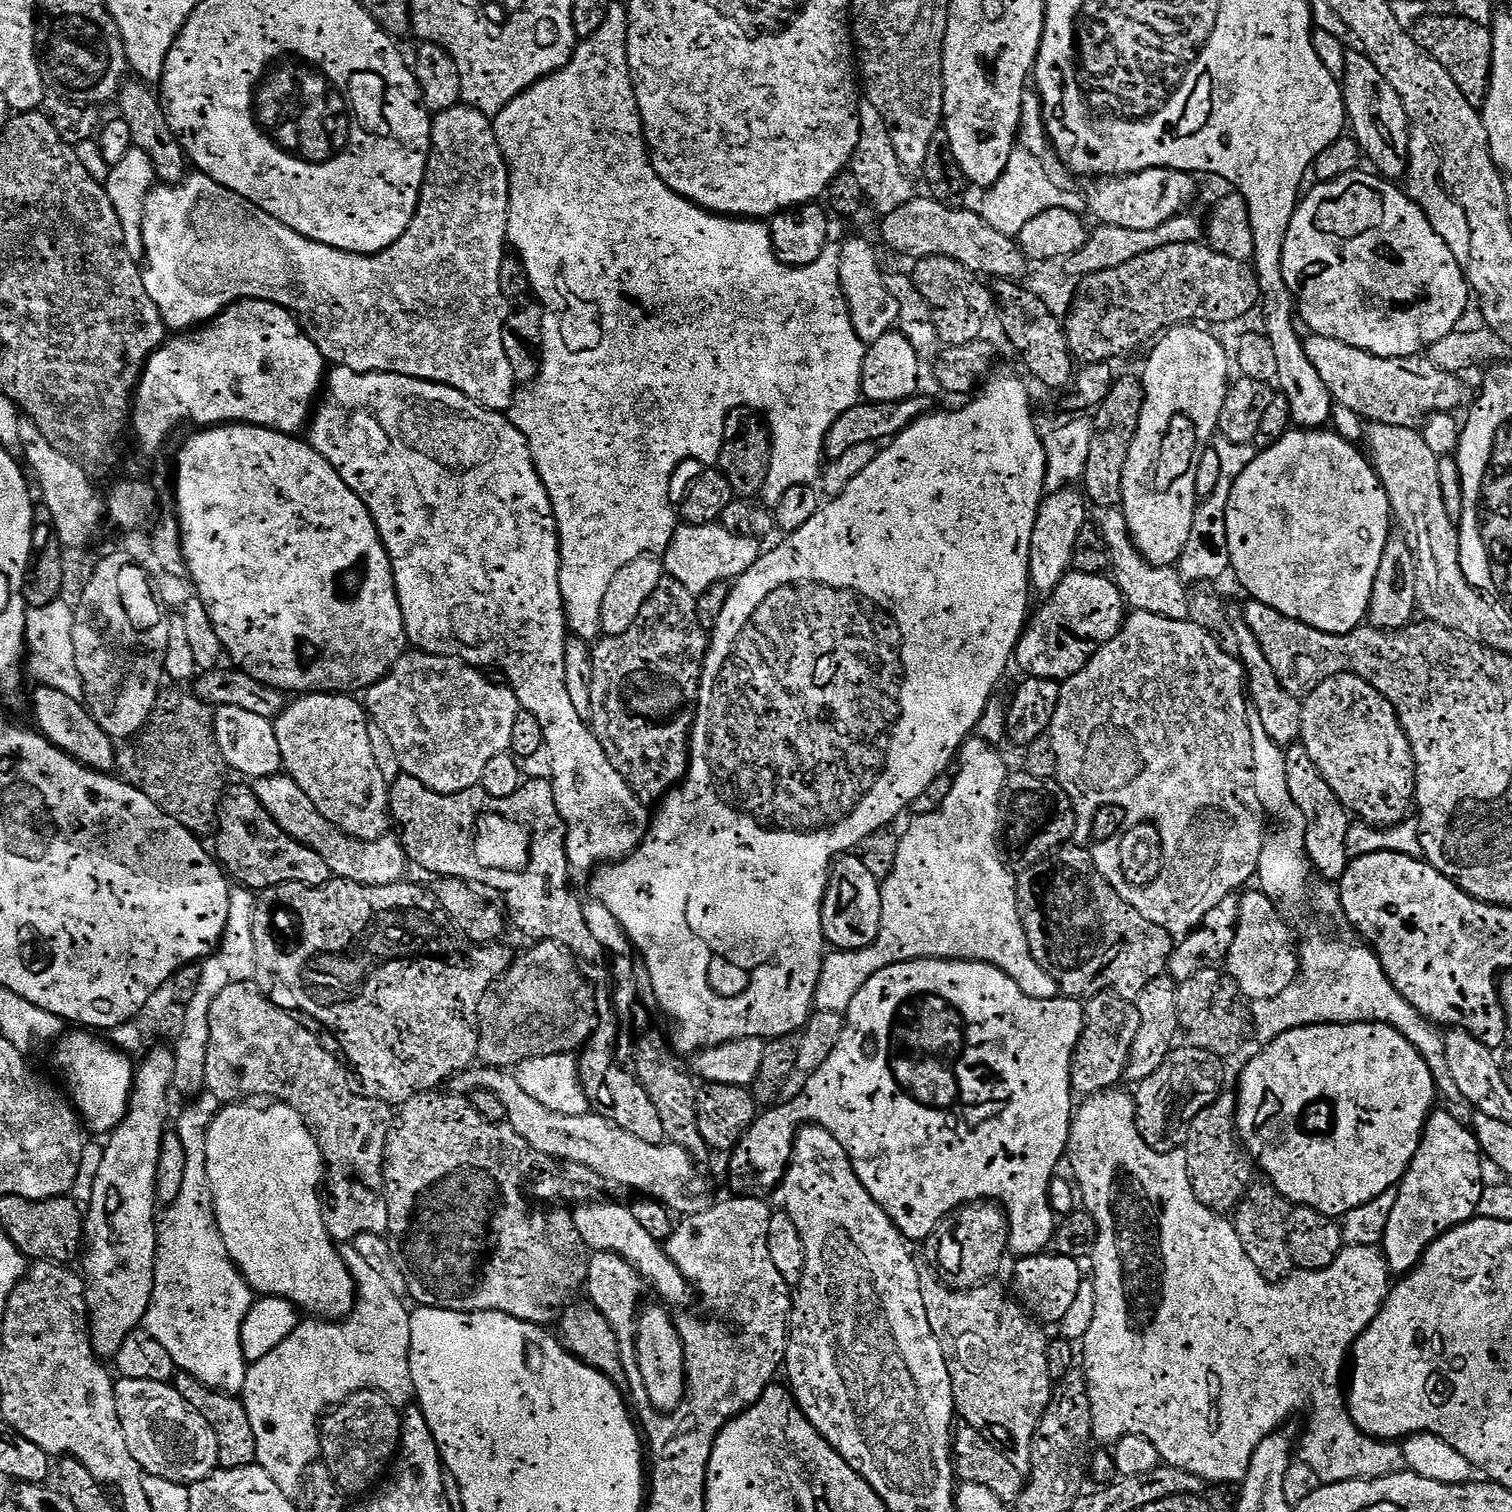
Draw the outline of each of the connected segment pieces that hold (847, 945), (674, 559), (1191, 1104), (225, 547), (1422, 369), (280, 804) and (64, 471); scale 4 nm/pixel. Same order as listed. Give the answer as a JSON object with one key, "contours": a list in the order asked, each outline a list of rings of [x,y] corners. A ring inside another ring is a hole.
{"contours":[[[[845,854],[835,861],[828,878],[824,905],[820,908],[824,938],[833,949],[857,952],[870,947],[878,938],[882,926],[881,887],[881,881],[876,880],[870,870],[866,870],[859,855]]],[[[719,523],[680,526],[677,527],[670,546],[662,554],[664,571],[680,582],[686,590],[701,594],[723,580],[732,582],[744,572],[748,572],[750,566],[754,566],[754,562],[762,554],[762,548],[755,542],[757,543],[751,535],[730,534],[720,527]]],[[[1174,1048],[1163,1060],[1158,1075],[1143,1081],[1138,1107],[1136,1109],[1137,1128],[1144,1140],[1152,1147],[1159,1149],[1164,1139],[1181,1139],[1193,1122],[1217,1100],[1223,1089],[1226,1078],[1225,1059],[1210,1053],[1206,1048]]],[[[257,424],[208,426],[193,432],[196,433],[181,446],[180,450],[178,449],[178,455],[175,457],[176,504],[180,520],[181,550],[188,564],[190,581],[192,580],[193,586],[196,587],[195,595],[204,603],[227,659],[229,656],[233,660],[231,663],[250,678],[285,694],[291,692],[296,692],[292,694],[360,694],[373,688],[383,676],[388,675],[404,655],[408,635],[404,629],[402,606],[396,593],[388,551],[380,541],[374,518],[362,502],[362,498],[354,494],[354,490],[350,490],[346,482],[342,482],[338,470],[334,470],[334,466],[330,466],[330,462],[326,462],[322,454],[315,452],[311,443],[304,441],[303,444],[302,441],[296,440],[300,438],[295,435],[275,432],[273,428],[259,428]],[[362,558],[369,565],[369,577],[364,592],[360,592],[357,600],[339,600],[332,580],[336,580],[336,575],[343,568],[351,567],[356,560]]],[[[1316,333],[1307,335],[1305,337],[1304,350],[1306,356],[1305,360],[1312,362],[1312,366],[1316,368],[1316,372],[1318,372],[1320,378],[1322,378],[1323,384],[1327,386],[1328,393],[1332,397],[1333,401],[1339,407],[1342,405],[1346,409],[1364,417],[1364,420],[1368,422],[1378,422],[1392,426],[1416,428],[1419,427],[1429,416],[1435,412],[1447,412],[1449,414],[1453,413],[1456,410],[1454,408],[1458,407],[1464,398],[1464,388],[1461,382],[1458,380],[1460,378],[1453,372],[1436,368],[1433,364],[1430,364],[1427,358],[1423,358],[1421,355],[1399,356],[1398,358],[1382,358],[1381,356],[1371,355],[1366,351],[1358,350],[1357,347],[1346,346],[1345,343],[1340,343],[1337,339],[1326,338],[1325,336],[1318,335]]],[[[279,774],[257,779],[254,784],[254,795],[286,835],[314,850],[324,859],[333,877],[362,886],[390,886],[399,884],[405,879],[404,845],[395,835],[381,836],[378,840],[356,840],[353,836],[348,836],[332,826],[316,809],[314,802],[306,798],[298,782],[291,780],[288,775]]],[[[24,422],[21,423],[21,444],[20,447],[22,449],[22,455],[24,454],[25,458],[28,459],[27,467],[30,469],[32,467],[31,475],[34,477],[36,475],[36,480],[38,483],[40,483],[40,492],[42,495],[44,495],[44,504],[46,507],[48,507],[48,512],[50,515],[52,515],[52,524],[54,527],[56,527],[56,532],[54,531],[55,539],[59,540],[61,545],[67,546],[68,544],[72,548],[80,548],[83,546],[83,544],[88,544],[91,542],[92,539],[96,536],[96,531],[100,528],[100,523],[105,523],[106,520],[106,506],[105,503],[102,501],[102,496],[100,493],[100,496],[98,493],[96,493],[96,488],[94,485],[91,484],[93,481],[90,479],[89,473],[85,471],[85,469],[81,468],[80,465],[76,464],[71,460],[70,458],[66,458],[64,454],[58,454],[58,450],[54,450],[54,446],[50,446],[50,442],[46,442],[46,438],[42,438],[42,434],[38,430],[38,426],[36,424],[33,424],[31,422]]]]}

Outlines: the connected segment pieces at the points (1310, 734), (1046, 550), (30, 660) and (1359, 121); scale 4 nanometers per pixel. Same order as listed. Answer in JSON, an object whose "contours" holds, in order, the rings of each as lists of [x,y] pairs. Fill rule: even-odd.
{"contours":[[[[1343,672],[1340,676],[1326,678],[1326,682],[1322,682],[1311,694],[1303,697],[1301,704],[1304,705],[1300,708],[1301,737],[1299,739],[1306,751],[1309,752],[1314,766],[1321,772],[1322,778],[1329,783],[1330,788],[1347,808],[1347,811],[1353,817],[1359,818],[1363,823],[1371,826],[1391,826],[1409,819],[1411,812],[1408,811],[1413,811],[1416,798],[1416,763],[1412,757],[1412,747],[1392,703],[1378,690],[1374,690],[1374,686],[1370,686],[1365,680],[1355,676],[1353,672]],[[1348,710],[1382,710],[1382,732],[1380,732],[1380,728],[1376,728],[1376,732],[1372,732],[1372,736],[1368,734],[1368,740],[1364,740],[1356,732],[1356,724],[1354,724],[1354,734],[1348,732],[1348,728],[1350,728],[1348,720],[1352,716],[1352,712],[1348,712]],[[1332,716],[1346,718],[1344,724],[1340,724],[1340,726],[1344,726],[1344,732],[1340,732],[1340,734],[1344,734],[1342,744],[1346,748],[1342,752],[1332,750],[1332,746],[1334,746],[1334,742],[1332,742],[1334,730],[1332,730],[1332,722],[1330,722]]],[[[1069,486],[1056,493],[1045,495],[1040,502],[1038,518],[1034,522],[1034,534],[1030,538],[1030,558],[1028,559],[1028,579],[1031,587],[1041,594],[1052,592],[1058,582],[1068,575],[1072,568],[1074,542],[1078,534],[1089,523],[1089,505],[1085,497],[1075,487]]],[[[63,599],[55,600],[50,606],[41,608],[28,608],[26,618],[26,630],[24,639],[26,641],[26,672],[34,679],[40,680],[44,671],[56,672],[64,668],[64,677],[56,676],[50,680],[51,687],[62,690],[62,694],[78,701],[84,699],[84,683],[78,674],[76,655],[74,654],[74,626],[76,625],[76,614],[73,605],[64,604]]],[[[1349,51],[1344,57],[1344,111],[1347,123],[1350,125],[1351,135],[1360,145],[1361,153],[1366,160],[1373,164],[1381,177],[1392,182],[1400,182],[1405,179],[1408,170],[1408,133],[1410,121],[1406,110],[1402,106],[1402,98],[1382,78],[1378,66],[1370,62],[1363,51]]]]}

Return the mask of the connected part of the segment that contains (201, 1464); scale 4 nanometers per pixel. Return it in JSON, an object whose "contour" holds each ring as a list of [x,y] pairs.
{"contour":[[[151,1378],[124,1379],[128,1380],[115,1381],[118,1418],[122,1422],[122,1434],[126,1434],[126,1446],[130,1446],[130,1454],[140,1469],[147,1475],[161,1476],[185,1486],[198,1483],[202,1474],[211,1477],[221,1458],[220,1444],[208,1421],[193,1411],[180,1420],[180,1408],[183,1409],[185,1403],[171,1383]]]}

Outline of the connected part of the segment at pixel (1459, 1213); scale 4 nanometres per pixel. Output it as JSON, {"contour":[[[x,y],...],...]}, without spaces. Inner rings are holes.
{"contour":[[[1439,1110],[1429,1117],[1429,1123],[1421,1136],[1420,1146],[1411,1160],[1411,1166],[1397,1187],[1396,1204],[1390,1212],[1382,1241],[1385,1260],[1395,1275],[1398,1273],[1398,1276],[1404,1276],[1412,1272],[1434,1241],[1476,1216],[1478,1202],[1481,1201],[1486,1187],[1482,1162],[1484,1163],[1484,1156],[1473,1129],[1467,1129],[1458,1119]]]}

